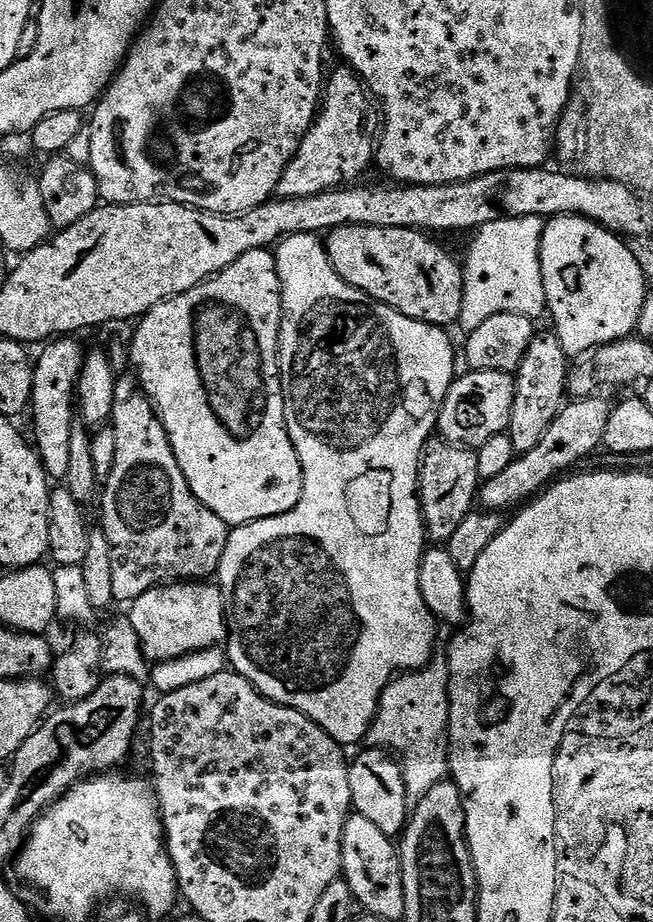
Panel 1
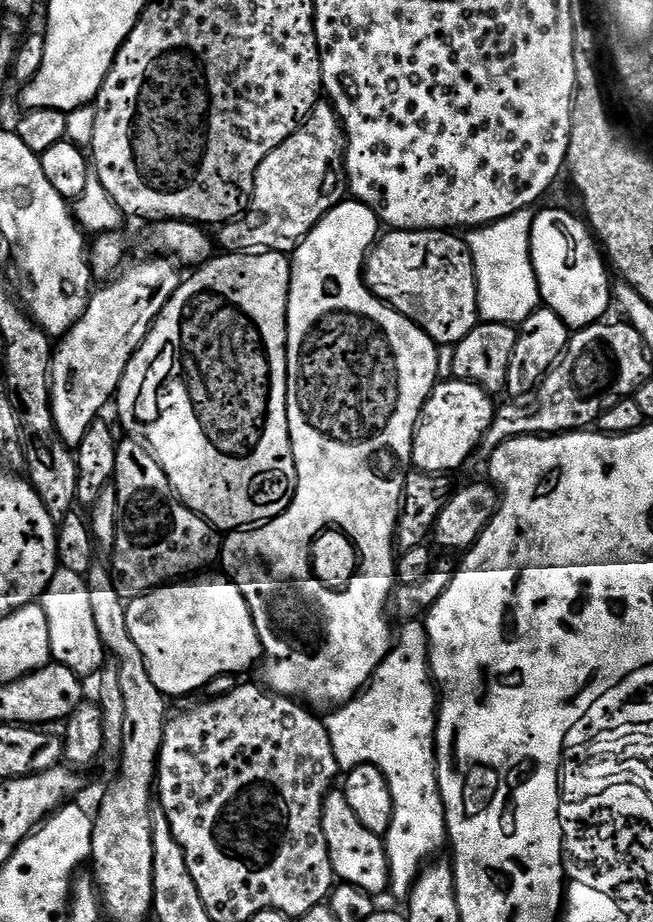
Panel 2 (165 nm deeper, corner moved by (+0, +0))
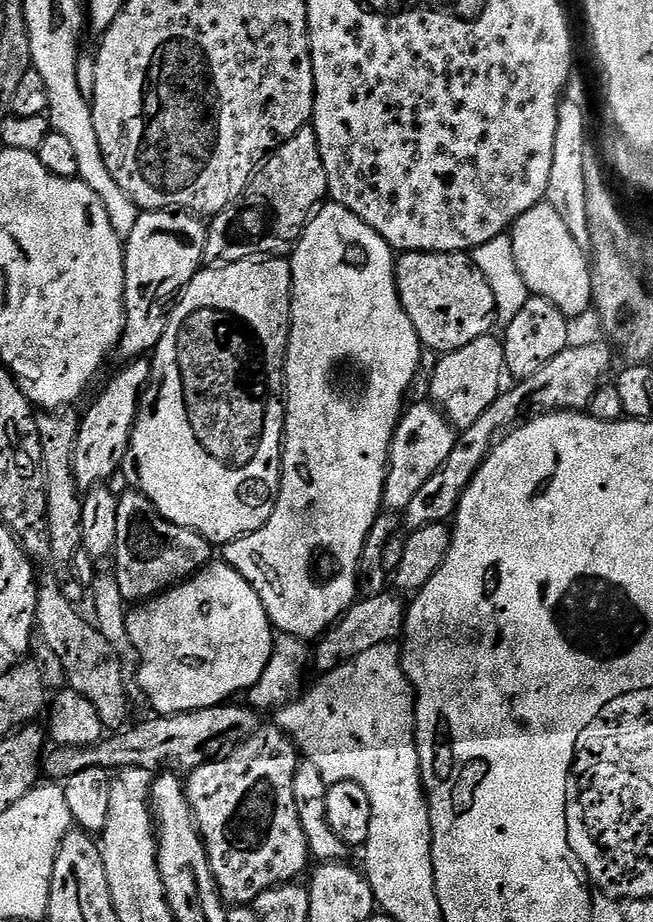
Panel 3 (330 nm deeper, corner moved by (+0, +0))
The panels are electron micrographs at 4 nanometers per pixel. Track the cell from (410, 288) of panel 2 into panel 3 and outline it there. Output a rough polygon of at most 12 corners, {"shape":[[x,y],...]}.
{"shape":[[405,252],[396,289],[436,354],[493,331],[467,252]]}

